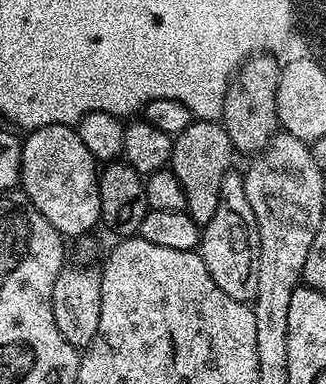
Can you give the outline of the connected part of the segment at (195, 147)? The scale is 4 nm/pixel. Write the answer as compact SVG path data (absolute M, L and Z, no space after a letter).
M195 119L184 131L173 137L168 168L172 169L175 179L179 179L179 187L183 187L185 192L184 210L197 225L204 227L211 223L211 215L215 215L215 207L219 207L223 179L234 168L233 157L235 158L233 144L220 120Z

